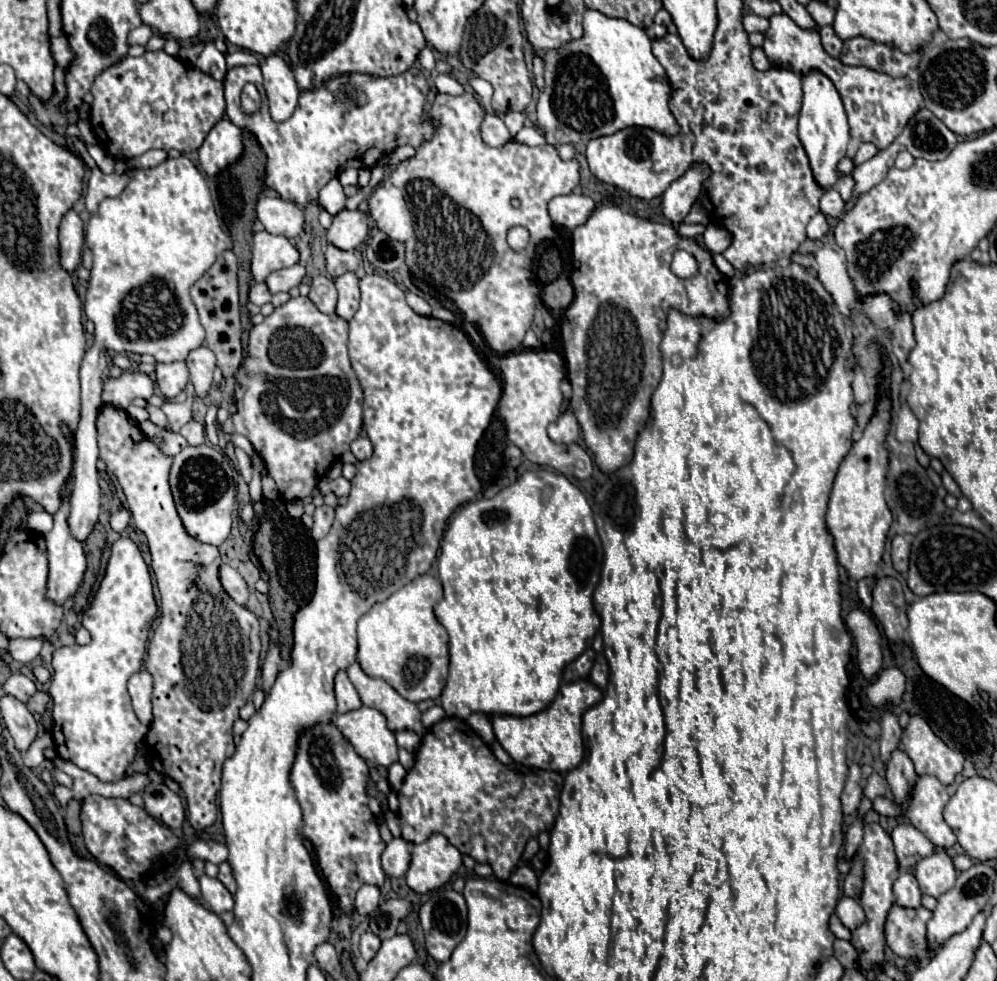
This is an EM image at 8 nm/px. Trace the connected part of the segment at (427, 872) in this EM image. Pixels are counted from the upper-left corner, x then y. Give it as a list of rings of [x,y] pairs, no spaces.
[[[436,832],[426,842],[414,846],[406,882],[414,892],[424,894],[428,890],[444,886],[460,868],[460,864],[462,854],[458,848],[452,846],[444,834]]]

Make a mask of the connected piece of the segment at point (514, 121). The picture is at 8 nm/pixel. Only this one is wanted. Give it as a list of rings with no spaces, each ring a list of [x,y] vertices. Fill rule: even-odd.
[[[510,112],[510,114],[506,114],[506,116],[504,116],[504,124],[508,126],[508,130],[510,130],[510,136],[512,136],[512,138],[520,132],[520,128],[524,126],[524,120],[526,120],[526,116],[524,116],[524,114],[520,114],[520,112]]]

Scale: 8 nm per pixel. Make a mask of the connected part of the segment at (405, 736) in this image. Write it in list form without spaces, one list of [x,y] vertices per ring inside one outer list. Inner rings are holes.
[[[414,730],[396,732],[396,740],[398,740],[398,746],[406,748],[408,752],[414,752],[418,748],[418,744],[420,744],[420,736]]]

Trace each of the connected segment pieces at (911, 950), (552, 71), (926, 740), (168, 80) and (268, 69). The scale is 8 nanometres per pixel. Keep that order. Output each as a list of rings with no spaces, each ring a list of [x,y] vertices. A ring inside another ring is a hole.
[[[894,904],[886,918],[886,944],[888,948],[904,958],[914,960],[916,964],[926,964],[936,956],[936,950],[930,946],[926,936],[926,924],[932,918],[932,912],[926,908],[904,908]]]
[[[586,10],[582,26],[582,38],[570,40],[544,54],[544,88],[538,96],[538,126],[544,130],[546,142],[552,146],[578,144],[614,134],[628,126],[646,126],[664,132],[666,136],[674,136],[678,132],[678,124],[668,110],[670,82],[650,50],[650,38],[646,32],[624,18],[608,18],[598,10]]]
[[[910,716],[910,724],[906,726],[906,730],[902,732],[902,744],[906,754],[910,756],[910,760],[914,762],[916,774],[932,774],[936,776],[942,784],[952,784],[954,776],[962,772],[962,764],[964,764],[964,756],[958,750],[948,748],[928,726],[928,722],[922,716]]]
[[[164,50],[144,52],[138,58],[128,56],[106,68],[94,78],[90,92],[94,96],[90,112],[94,134],[116,160],[130,160],[152,148],[194,152],[226,110],[222,82],[182,64]]]
[[[280,56],[264,58],[260,68],[264,76],[264,90],[268,96],[270,116],[274,122],[284,122],[292,116],[300,96],[292,70]]]

